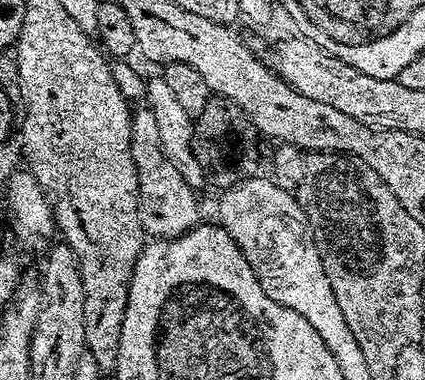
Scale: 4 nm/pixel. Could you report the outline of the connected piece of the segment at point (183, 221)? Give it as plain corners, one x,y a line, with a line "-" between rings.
149,109
135,110
130,120
130,148
132,161
138,173
138,208
143,232
155,240
179,239
193,227
199,226
199,196
180,177
176,165
164,157
164,148
160,145
160,132
156,126
156,117

